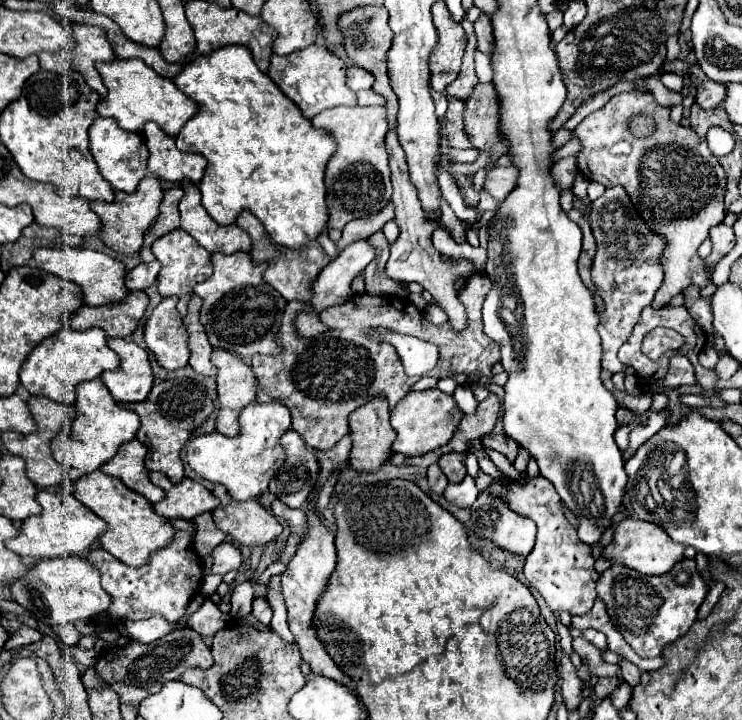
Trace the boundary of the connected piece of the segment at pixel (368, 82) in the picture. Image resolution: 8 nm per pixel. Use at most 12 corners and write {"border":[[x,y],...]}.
{"border":[[351,66],[347,86],[353,92],[371,88],[375,78],[371,72]]}

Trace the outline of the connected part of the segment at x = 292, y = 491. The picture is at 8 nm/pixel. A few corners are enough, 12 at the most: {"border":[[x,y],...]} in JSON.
{"border":[[295,430],[279,442],[285,462],[269,492],[303,508],[319,474],[315,450]]}

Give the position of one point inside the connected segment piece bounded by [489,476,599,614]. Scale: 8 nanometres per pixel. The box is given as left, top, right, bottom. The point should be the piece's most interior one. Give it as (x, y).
(561, 567)

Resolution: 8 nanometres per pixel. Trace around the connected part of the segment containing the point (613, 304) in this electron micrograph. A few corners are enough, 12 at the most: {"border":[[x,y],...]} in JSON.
{"border":[[621,186],[591,204],[593,282],[603,368],[619,362],[639,314],[663,282],[665,240]]}

